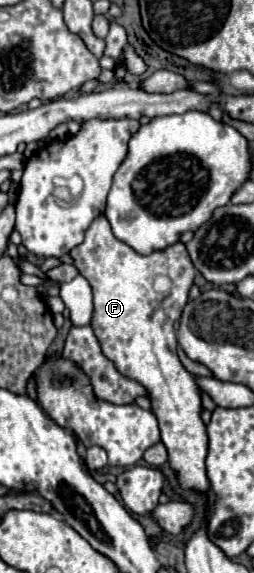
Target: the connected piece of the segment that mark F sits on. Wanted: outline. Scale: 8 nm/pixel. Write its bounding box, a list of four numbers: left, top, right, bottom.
[70,216,210,492]

